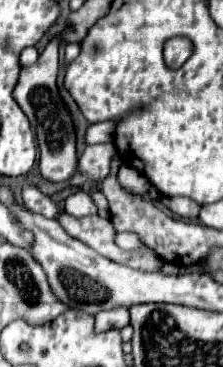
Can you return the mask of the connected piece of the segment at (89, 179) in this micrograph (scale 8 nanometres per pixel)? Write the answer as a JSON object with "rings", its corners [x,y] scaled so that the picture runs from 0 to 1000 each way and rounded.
{"rings":[[[507,387],[390,398],[381,414],[354,431],[354,474],[318,496],[291,496],[291,501],[175,501],[175,512],[220,534],[247,529],[256,518],[291,512],[291,507],[354,507],[354,512],[426,518],[435,496],[453,496],[489,480],[507,425],[525,425],[525,403],[516,403]]]}

